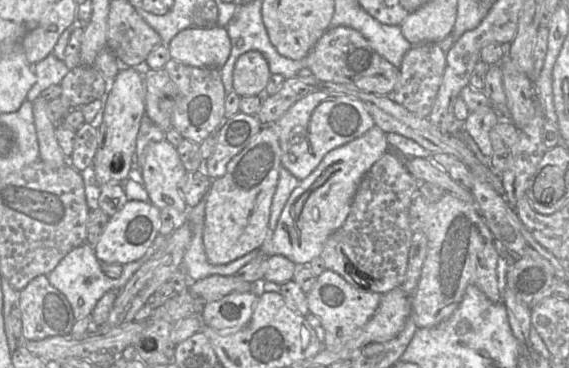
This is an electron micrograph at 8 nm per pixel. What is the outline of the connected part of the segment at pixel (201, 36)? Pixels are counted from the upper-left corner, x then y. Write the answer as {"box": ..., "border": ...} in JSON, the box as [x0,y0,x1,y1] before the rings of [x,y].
{"box":[167,26,231,69],"border":[[[192,26],[179,32],[167,48],[171,58],[183,64],[220,69],[230,55],[231,42],[225,27]]]}

